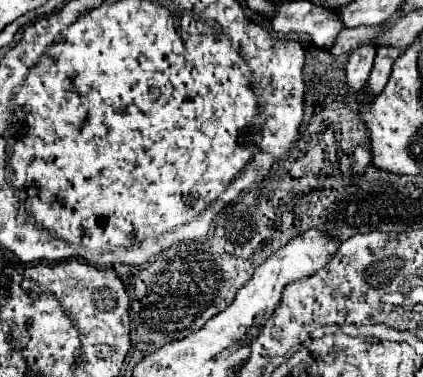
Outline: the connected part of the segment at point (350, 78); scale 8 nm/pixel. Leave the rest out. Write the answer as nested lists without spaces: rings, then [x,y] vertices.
[[[360,46],[354,54],[350,54],[346,64],[346,86],[352,94],[358,94],[368,80],[368,74],[372,70],[376,50],[372,46]]]

